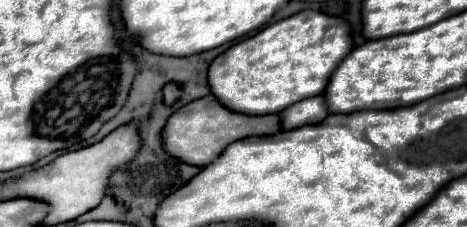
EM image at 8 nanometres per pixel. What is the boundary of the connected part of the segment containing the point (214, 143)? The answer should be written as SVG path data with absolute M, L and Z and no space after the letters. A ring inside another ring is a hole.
M206 95L196 101L190 101L188 105L180 107L176 113L170 115L166 127L162 129L162 143L164 143L164 151L168 151L170 157L184 161L188 165L204 167L212 163L216 155L220 155L220 151L224 151L226 145L230 145L232 141L238 141L250 135L272 135L278 131L280 131L278 115L252 117L252 115L234 113L222 107L216 97Z

